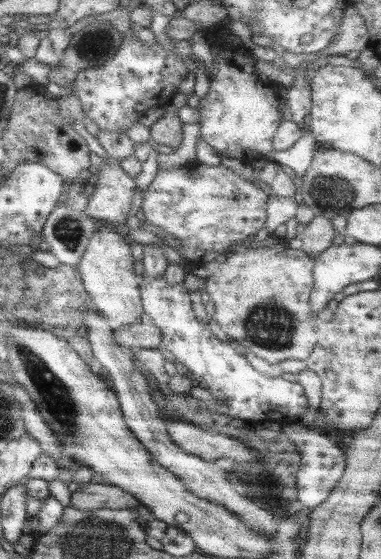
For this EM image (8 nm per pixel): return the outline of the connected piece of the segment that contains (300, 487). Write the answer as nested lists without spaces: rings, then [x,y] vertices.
[[[285,420],[282,422],[282,431],[288,441],[295,443],[300,454],[301,465],[296,475],[297,502],[301,502],[305,508],[313,510],[329,497],[344,474],[345,454],[343,454],[343,450],[339,450],[333,444],[336,440],[325,438],[325,434],[321,436],[321,432],[317,428],[309,428],[299,425],[297,421]]]

